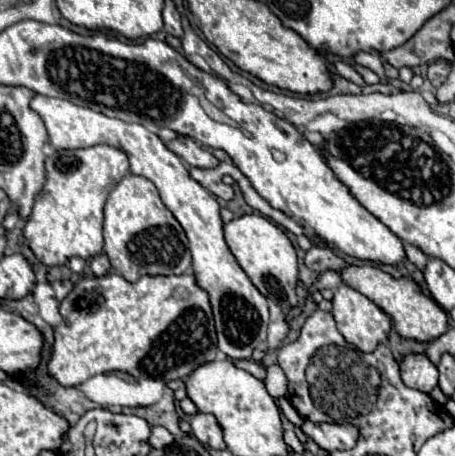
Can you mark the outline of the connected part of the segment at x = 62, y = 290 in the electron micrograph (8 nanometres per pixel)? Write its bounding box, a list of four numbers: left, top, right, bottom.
[52,279,72,303]

